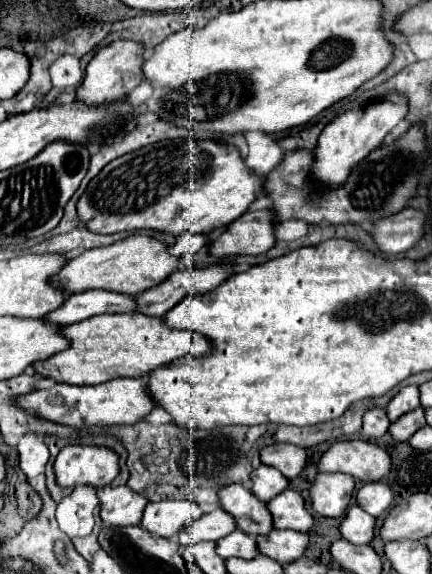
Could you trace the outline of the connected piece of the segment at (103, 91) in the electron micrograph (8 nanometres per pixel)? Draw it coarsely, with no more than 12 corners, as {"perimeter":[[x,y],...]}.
{"perimeter":[[137,41],[101,47],[77,89],[87,105],[117,101],[145,83]]}

